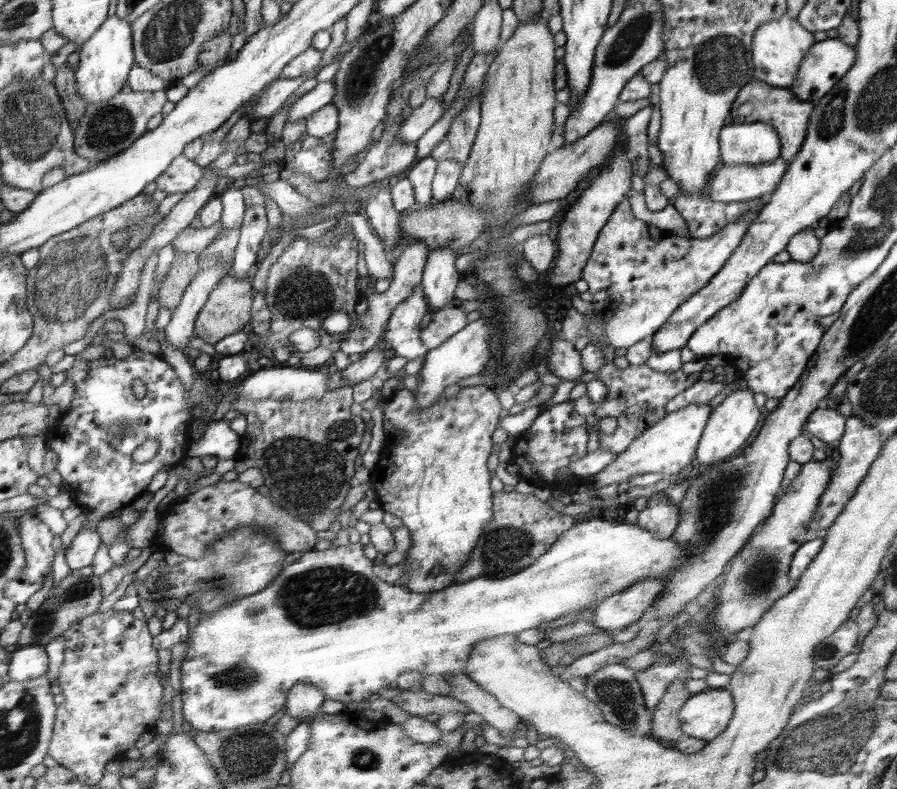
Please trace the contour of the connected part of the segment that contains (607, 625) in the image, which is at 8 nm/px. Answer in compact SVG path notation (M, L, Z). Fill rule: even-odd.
M646 579L635 586L618 591L614 595L596 603L589 622L600 630L616 630L638 622L646 608L653 606L656 597L664 590L662 579Z

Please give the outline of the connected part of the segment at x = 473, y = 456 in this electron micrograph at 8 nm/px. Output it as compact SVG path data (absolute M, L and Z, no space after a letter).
M468 386L462 387L460 391L452 397L448 397L447 394L440 396L440 399L436 399L436 402L432 403L430 407L422 407L422 409L416 407L416 396L414 391L408 389L402 389L395 395L387 398L384 402L383 412L383 430L385 432L386 446L384 451L376 463L375 467L371 469L370 484L376 491L377 502L380 504L381 509L384 512L390 512L394 516L402 519L404 528L408 528L411 534L411 545L407 552L406 558L402 562L390 566L385 562L375 564L374 572L387 581L388 584L393 584L400 587L408 587L412 592L427 593L442 591L443 588L450 587L455 582L456 571L460 571L460 567L464 567L468 562L468 558L471 558L472 551L476 548L476 543L479 542L485 528L492 520L492 490L490 490L490 470L486 468L486 460L492 452L492 432L494 428L498 428L498 422L500 422L500 402L496 398L497 394L494 394L490 387L487 386Z

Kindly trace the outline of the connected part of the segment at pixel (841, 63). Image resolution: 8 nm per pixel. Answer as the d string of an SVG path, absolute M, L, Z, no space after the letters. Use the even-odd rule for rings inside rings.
M838 38L816 41L800 66L795 84L789 89L800 100L816 103L847 74L856 58L858 53L846 41Z

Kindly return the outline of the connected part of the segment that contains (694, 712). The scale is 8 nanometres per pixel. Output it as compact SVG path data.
M727 689L693 695L679 712L683 733L706 742L718 739L731 723L734 711L734 697Z

